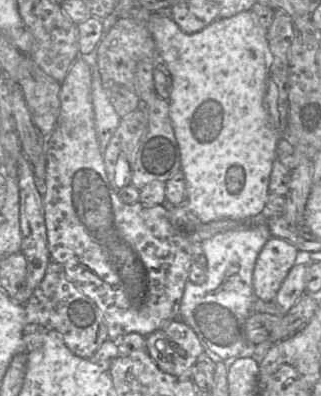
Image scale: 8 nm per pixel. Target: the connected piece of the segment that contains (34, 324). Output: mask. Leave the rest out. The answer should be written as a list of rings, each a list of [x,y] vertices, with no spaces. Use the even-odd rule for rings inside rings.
[[[54,261],[49,262],[44,278],[34,289],[24,307],[25,324],[22,337],[27,352],[40,349],[45,335],[50,330],[59,332],[67,348],[83,359],[91,358],[108,339],[107,327],[97,305],[76,288],[66,276],[63,267]]]

